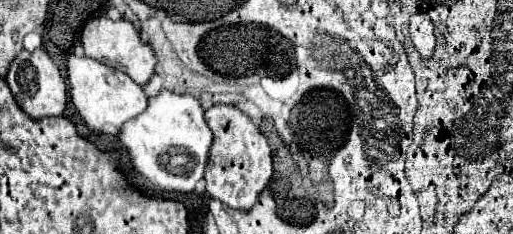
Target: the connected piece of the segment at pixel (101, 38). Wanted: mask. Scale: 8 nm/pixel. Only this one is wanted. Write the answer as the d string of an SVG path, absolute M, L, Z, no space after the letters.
M94 17L90 19L82 33L80 33L80 41L84 45L84 53L90 59L96 59L108 67L114 67L118 71L124 71L126 75L130 75L138 85L144 85L150 75L154 73L154 65L156 65L156 57L150 49L148 43L144 43L140 39L140 33L134 29L132 23L120 19L120 21L112 21L108 17Z

